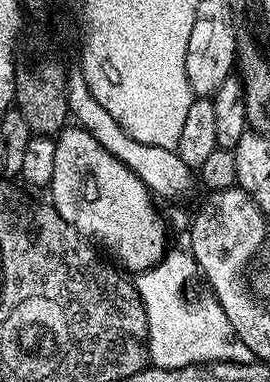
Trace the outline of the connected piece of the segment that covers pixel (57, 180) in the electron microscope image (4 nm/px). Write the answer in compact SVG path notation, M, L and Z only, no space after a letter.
M67 126L55 142L54 168L48 192L52 195L50 202L59 216L78 229L80 235L89 242L99 248L104 247L121 268L126 267L131 273L148 271L154 264L160 263L168 249L165 246L168 229L159 210L155 209L153 196L144 182L118 158L106 151L84 128Z

